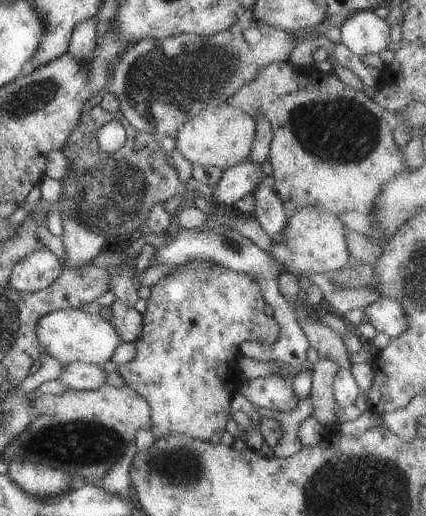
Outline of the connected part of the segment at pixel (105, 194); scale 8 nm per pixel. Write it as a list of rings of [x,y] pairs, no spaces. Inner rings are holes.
[[[99,105],[85,108],[60,150],[66,158],[67,174],[59,182],[62,194],[58,200],[58,212],[61,214],[64,208],[72,210],[72,216],[80,224],[102,234],[107,241],[124,234],[135,235],[154,204],[185,194],[186,182],[178,179],[176,168],[168,162],[167,153],[158,145],[156,134],[135,130],[119,111],[108,113]],[[110,120],[124,128],[125,142],[120,150],[104,154],[97,146],[96,134]]]

